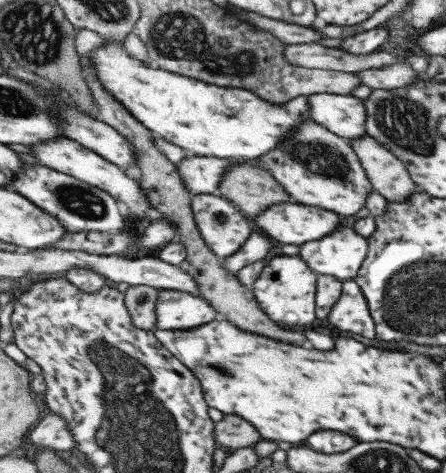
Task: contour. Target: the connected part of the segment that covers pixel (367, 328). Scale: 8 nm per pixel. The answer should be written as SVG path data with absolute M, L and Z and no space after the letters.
M355 280L343 282L343 295L332 307L328 320L338 330L377 338L377 326L368 301Z

